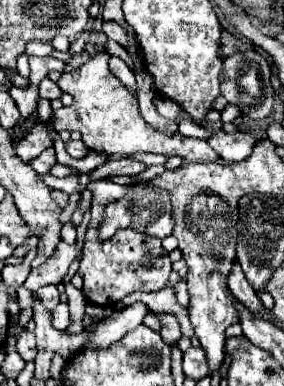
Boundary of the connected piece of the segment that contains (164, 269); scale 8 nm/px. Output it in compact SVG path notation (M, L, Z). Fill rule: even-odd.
M91 181L87 185L87 189L93 191L93 209L91 209L91 221L89 221L89 227L85 231L85 247L83 247L83 259L81 259L81 265L79 265L79 271L83 273L83 293L87 297L89 303L97 303L101 307L109 307L113 303L119 303L125 295L133 293L133 291L159 291L165 287L167 283L167 273L171 273L171 261L169 261L169 255L161 249L161 241L155 239L155 237L149 237L149 235L143 235L139 231L133 231L133 229L121 229L117 231L111 239L103 239L103 241L97 241L99 239L99 223L103 221L103 209L121 199L123 195L127 195L127 189L123 185L115 185L111 181ZM145 259L155 259L151 261L153 265L143 265Z

